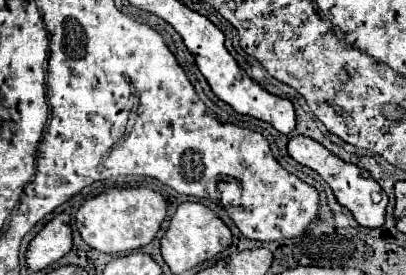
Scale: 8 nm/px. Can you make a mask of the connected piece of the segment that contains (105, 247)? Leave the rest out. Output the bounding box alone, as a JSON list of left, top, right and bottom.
[76,188,166,254]

